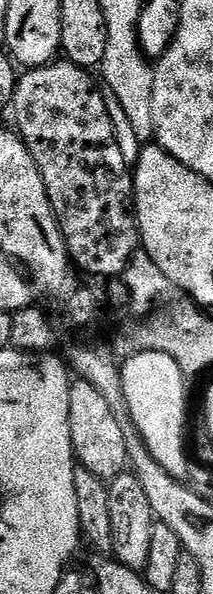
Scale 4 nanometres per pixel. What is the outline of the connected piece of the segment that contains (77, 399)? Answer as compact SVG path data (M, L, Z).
M77 380L72 383L69 391L69 431L73 441L73 453L76 461L86 470L86 475L98 480L112 480L122 473L121 461L125 458L125 434L121 431L121 426L117 423L117 418L113 415L113 410L109 407L110 399L101 394L89 382Z

